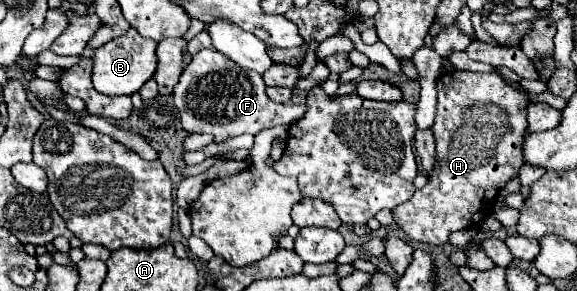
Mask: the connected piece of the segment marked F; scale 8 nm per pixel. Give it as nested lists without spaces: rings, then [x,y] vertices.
[[[205,48],[191,58],[173,90],[173,98],[179,110],[181,126],[189,134],[213,134],[215,142],[223,142],[245,132],[257,134],[263,128],[279,124],[293,124],[305,114],[305,104],[295,106],[273,102],[265,94],[265,82],[259,72],[237,66],[229,56],[215,48]]]

